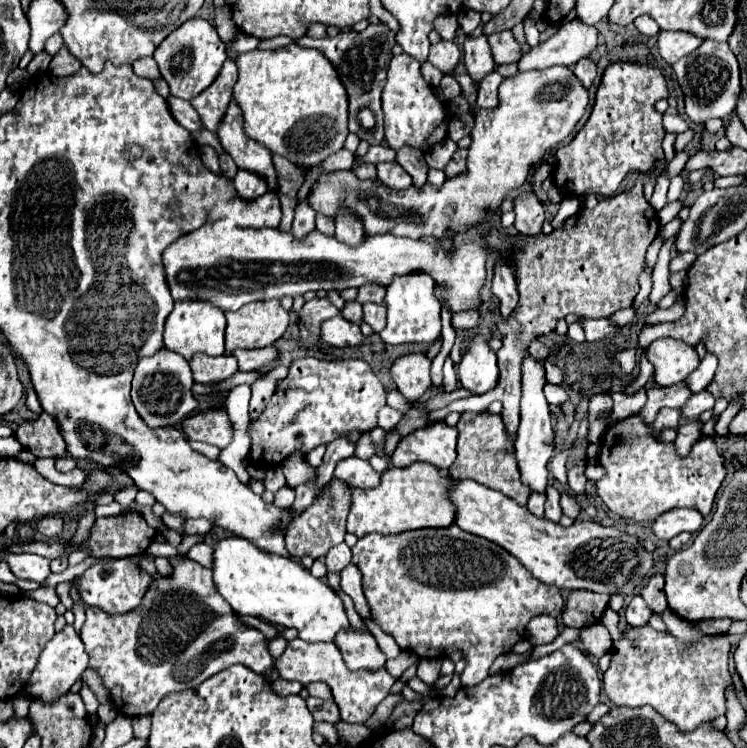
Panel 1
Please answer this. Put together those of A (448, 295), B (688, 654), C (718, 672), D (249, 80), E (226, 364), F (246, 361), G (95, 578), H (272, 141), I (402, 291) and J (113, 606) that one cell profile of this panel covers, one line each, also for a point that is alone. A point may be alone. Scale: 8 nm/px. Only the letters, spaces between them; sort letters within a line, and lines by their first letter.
A
B C
D H
E
F
G J
I

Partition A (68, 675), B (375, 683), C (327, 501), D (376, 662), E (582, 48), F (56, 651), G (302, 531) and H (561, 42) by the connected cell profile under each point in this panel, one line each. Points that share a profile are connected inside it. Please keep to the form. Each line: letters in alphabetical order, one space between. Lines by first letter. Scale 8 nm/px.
A F
B
C G
D
E H

